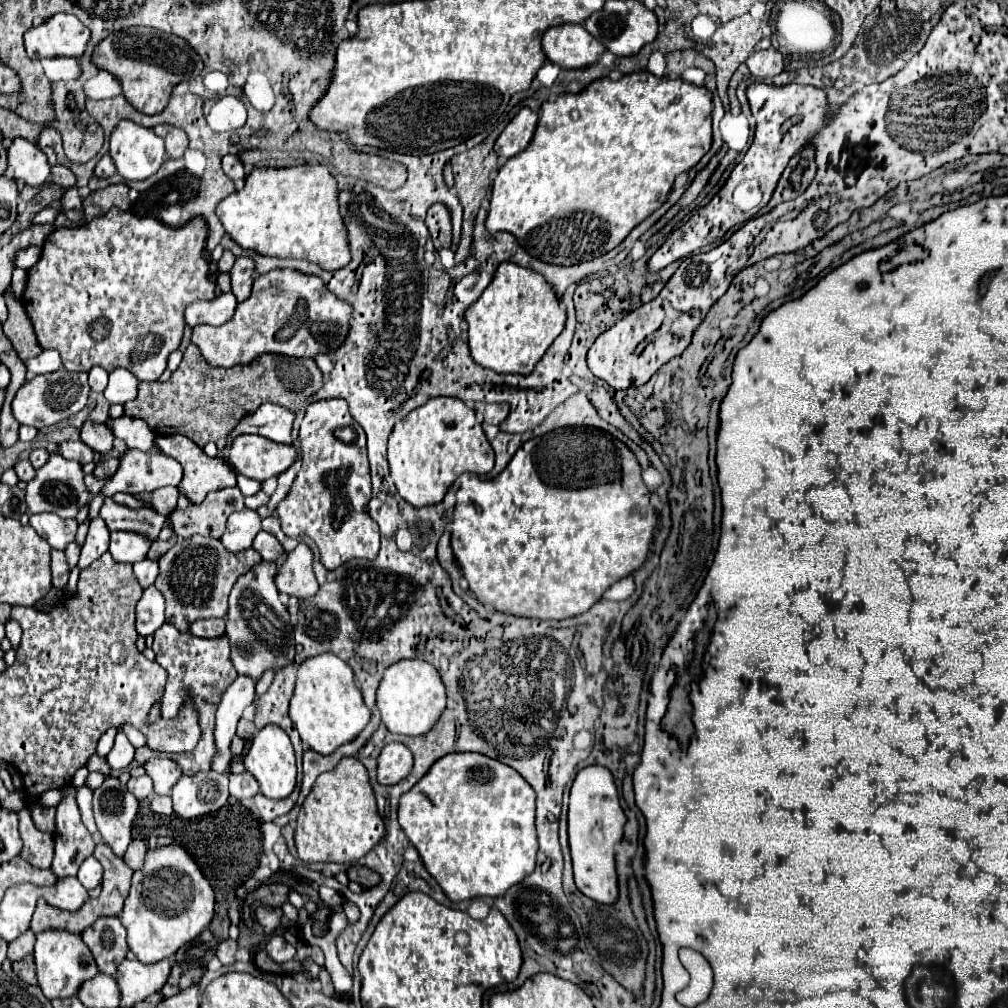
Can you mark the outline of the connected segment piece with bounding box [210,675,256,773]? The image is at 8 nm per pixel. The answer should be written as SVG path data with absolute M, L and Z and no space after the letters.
M236 677L236 681L226 689L222 701L216 711L216 727L214 727L214 745L216 755L212 759L212 771L230 773L230 765L234 753L230 749L230 741L236 735L236 723L242 717L244 709L252 705L256 683L250 677Z

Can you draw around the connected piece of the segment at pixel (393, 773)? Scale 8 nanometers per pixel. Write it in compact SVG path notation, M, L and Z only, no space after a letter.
M388 743L378 757L378 781L382 785L396 785L412 771L412 765L412 751L404 743Z

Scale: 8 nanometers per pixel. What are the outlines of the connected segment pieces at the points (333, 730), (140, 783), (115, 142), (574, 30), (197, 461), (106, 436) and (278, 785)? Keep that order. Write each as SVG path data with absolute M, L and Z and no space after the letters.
M316 655L312 659L306 659L300 667L298 667L298 681L296 681L296 691L294 697L290 701L290 717L298 727L298 733L302 737L302 741L312 747L316 753L320 755L330 755L334 753L340 745L350 743L358 737L358 733L368 725L370 721L370 709L364 705L362 701L362 693L354 681L354 673L352 669L338 659L336 655Z
M142 775L142 777L132 777L130 781L128 781L128 791L138 799L138 801L142 801L142 799L146 799L146 797L150 797L152 795L152 779L148 777L148 775Z
M120 121L110 137L110 155L118 175L132 181L142 181L154 175L166 159L164 139L152 129L132 121Z
M558 25L544 33L542 47L548 61L564 69L582 69L594 65L606 51L584 25Z
M158 435L156 445L164 451L164 455L174 457L184 467L184 477L178 485L178 491L188 495L188 499L192 503L202 503L210 491L224 489L224 487L236 487L236 471L230 467L230 463L226 463L226 459L220 459L220 457L208 457L188 437L184 437L184 435Z
M86 421L80 429L80 439L102 455L110 453L114 447L114 433L108 429L108 425L102 425L102 423Z
M266 725L262 731L258 731L254 735L252 745L250 745L248 753L244 755L242 763L256 777L256 781L260 783L260 791L266 797L270 797L270 799L286 799L294 791L296 773L298 773L296 771L296 757L294 757L290 737L278 725Z

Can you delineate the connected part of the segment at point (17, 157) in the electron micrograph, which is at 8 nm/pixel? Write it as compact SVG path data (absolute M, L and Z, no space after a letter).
M14 139L8 149L8 165L14 177L30 187L42 187L50 177L46 155L26 139Z

